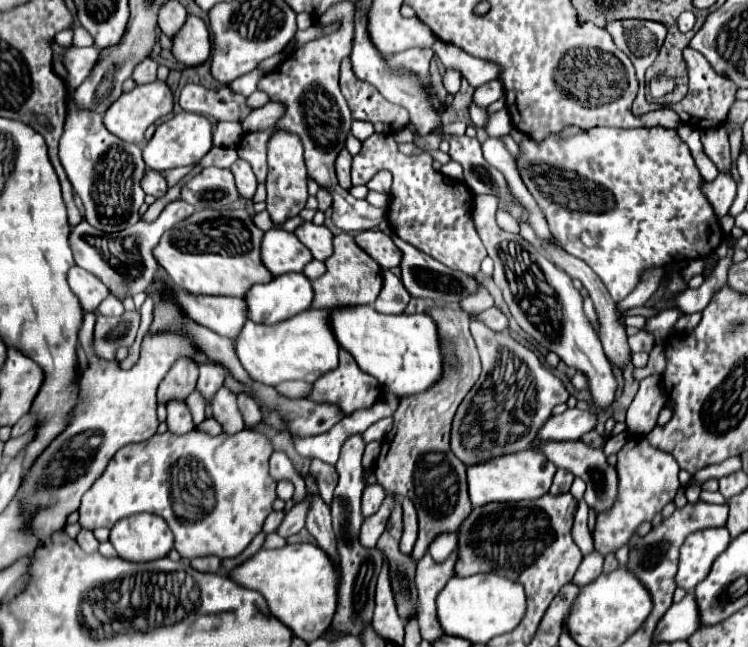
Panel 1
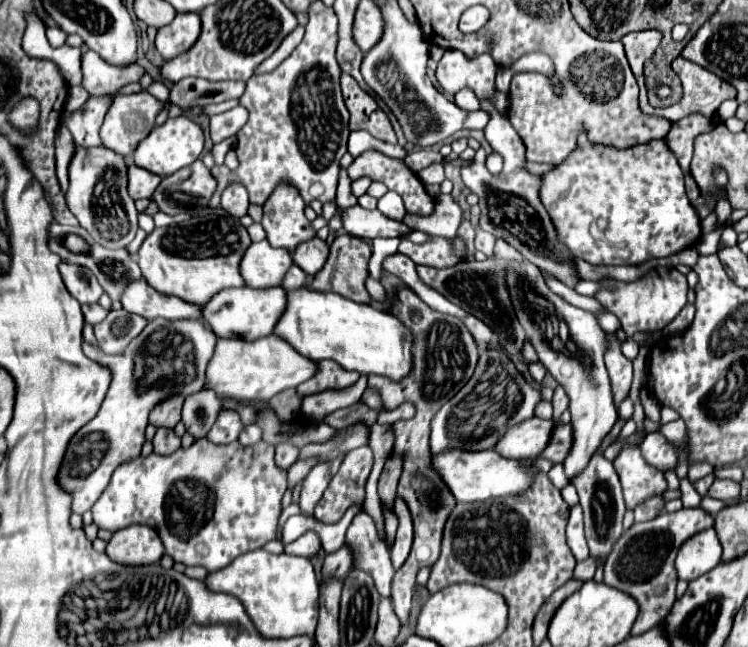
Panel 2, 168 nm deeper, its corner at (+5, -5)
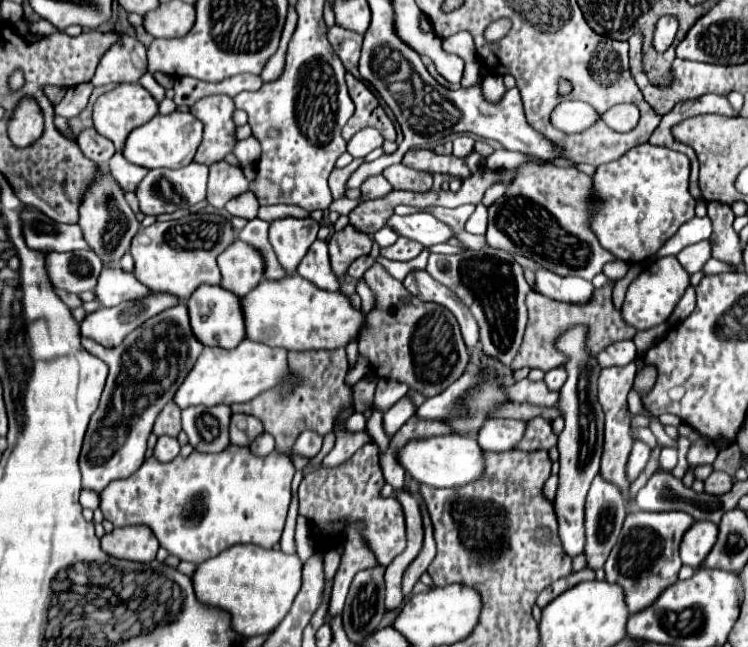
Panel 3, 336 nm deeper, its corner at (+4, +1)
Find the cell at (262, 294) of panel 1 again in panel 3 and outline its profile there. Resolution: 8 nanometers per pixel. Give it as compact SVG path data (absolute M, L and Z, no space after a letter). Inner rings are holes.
M202 285L190 295L186 307L190 317L190 327L194 329L194 337L198 337L198 341L202 341L204 347L234 349L244 339L246 331L244 331L240 297L236 297L234 293L224 291L218 285Z

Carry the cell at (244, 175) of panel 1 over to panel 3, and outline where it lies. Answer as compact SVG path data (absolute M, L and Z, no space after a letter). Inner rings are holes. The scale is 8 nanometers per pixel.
M246 191L242 195L238 195L236 199L230 199L226 203L226 211L234 217L244 217L244 219L254 219L258 215L258 199L254 197L254 193Z

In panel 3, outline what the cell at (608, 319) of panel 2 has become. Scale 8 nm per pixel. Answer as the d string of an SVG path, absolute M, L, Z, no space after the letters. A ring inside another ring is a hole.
M542 267L536 271L532 289L554 301L564 301L564 303L584 303L592 297L594 291L592 283L582 281L582 277L562 277Z

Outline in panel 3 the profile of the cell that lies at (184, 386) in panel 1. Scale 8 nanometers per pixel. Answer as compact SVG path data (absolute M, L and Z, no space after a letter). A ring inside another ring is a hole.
M168 403L162 413L158 415L156 423L154 423L154 433L160 435L172 435L178 437L178 433L182 431L182 423L180 423L180 409L176 407L176 403Z

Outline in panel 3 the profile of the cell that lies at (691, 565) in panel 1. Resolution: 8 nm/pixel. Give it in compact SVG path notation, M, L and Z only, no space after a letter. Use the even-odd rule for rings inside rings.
M694 521L692 527L684 533L680 543L680 557L684 565L698 569L704 557L712 551L718 535L718 525L712 521Z

